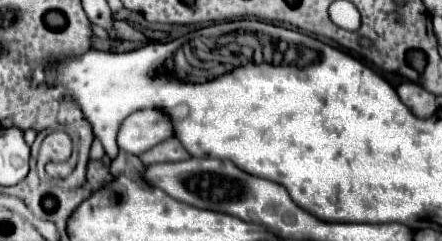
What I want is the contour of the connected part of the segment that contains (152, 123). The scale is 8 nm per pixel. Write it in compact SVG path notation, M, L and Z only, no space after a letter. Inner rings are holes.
M140 110L130 114L118 130L118 146L128 154L142 154L172 136L168 116L158 110Z

